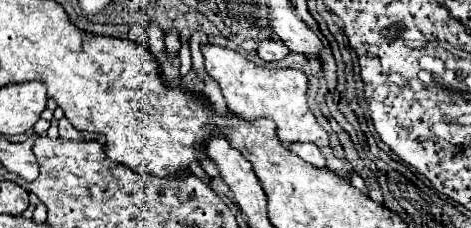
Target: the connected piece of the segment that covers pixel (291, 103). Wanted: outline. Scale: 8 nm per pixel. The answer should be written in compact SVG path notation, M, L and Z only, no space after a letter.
M205 44L201 52L205 56L205 68L209 76L221 86L229 110L233 110L241 120L271 118L277 124L277 136L283 142L283 146L291 146L295 142L313 142L323 152L329 150L329 134L323 130L323 126L309 110L307 104L309 78L301 70L261 68L243 58L239 52L223 46Z

